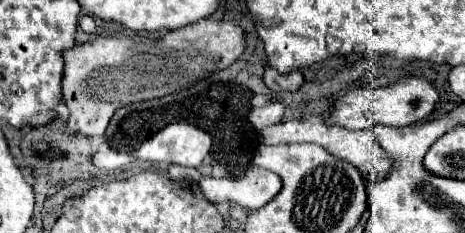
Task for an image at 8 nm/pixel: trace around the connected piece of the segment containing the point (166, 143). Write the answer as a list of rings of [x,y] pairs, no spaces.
[[[190,123],[166,125],[160,133],[148,139],[134,157],[140,161],[164,161],[186,167],[200,167],[204,157],[210,153],[212,137]]]

